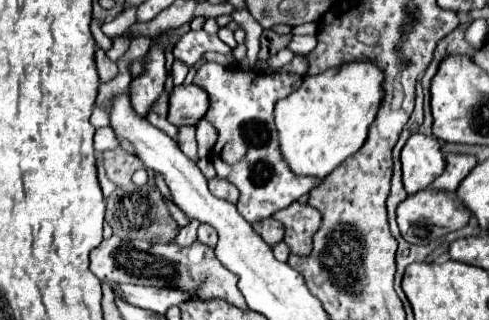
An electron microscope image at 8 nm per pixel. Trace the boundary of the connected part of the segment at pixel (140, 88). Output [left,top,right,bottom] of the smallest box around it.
[129,41,167,117]

